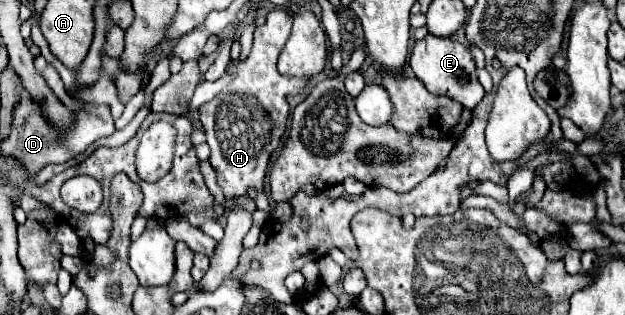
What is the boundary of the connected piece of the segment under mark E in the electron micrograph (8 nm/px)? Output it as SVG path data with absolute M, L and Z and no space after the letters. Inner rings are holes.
M427 36L425 40L415 42L415 48L411 52L409 60L415 76L425 84L425 88L431 94L437 96L447 96L459 102L465 108L475 108L483 100L483 86L477 80L477 66L475 60L469 52L469 46L463 46L461 42L455 42L451 38L437 38L437 36Z

